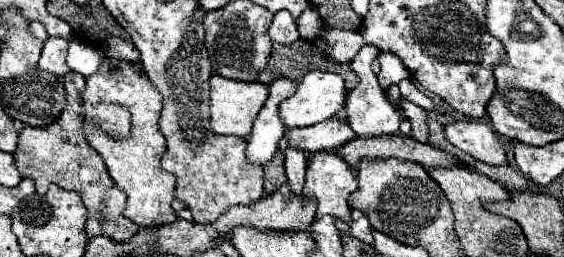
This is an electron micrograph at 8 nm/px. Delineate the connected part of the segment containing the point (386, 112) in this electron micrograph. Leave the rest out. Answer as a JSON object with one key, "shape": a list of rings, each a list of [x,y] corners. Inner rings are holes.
{"shape":[[[366,44],[366,46],[356,54],[356,58],[350,62],[350,66],[352,66],[352,70],[358,74],[360,82],[358,82],[358,86],[356,86],[354,90],[350,90],[348,96],[346,96],[344,116],[346,116],[348,124],[350,124],[350,128],[352,128],[358,136],[362,136],[362,138],[392,136],[392,134],[398,132],[400,122],[402,122],[402,120],[408,120],[408,116],[404,114],[404,110],[398,106],[398,102],[400,102],[400,98],[402,98],[398,86],[390,86],[390,90],[388,90],[390,102],[388,102],[388,100],[384,98],[384,92],[382,92],[382,88],[380,88],[380,84],[378,84],[376,74],[370,70],[370,64],[372,64],[372,60],[378,56],[378,52],[380,52],[380,50],[376,50],[376,46]],[[390,104],[396,106],[396,110],[394,110]]]}

